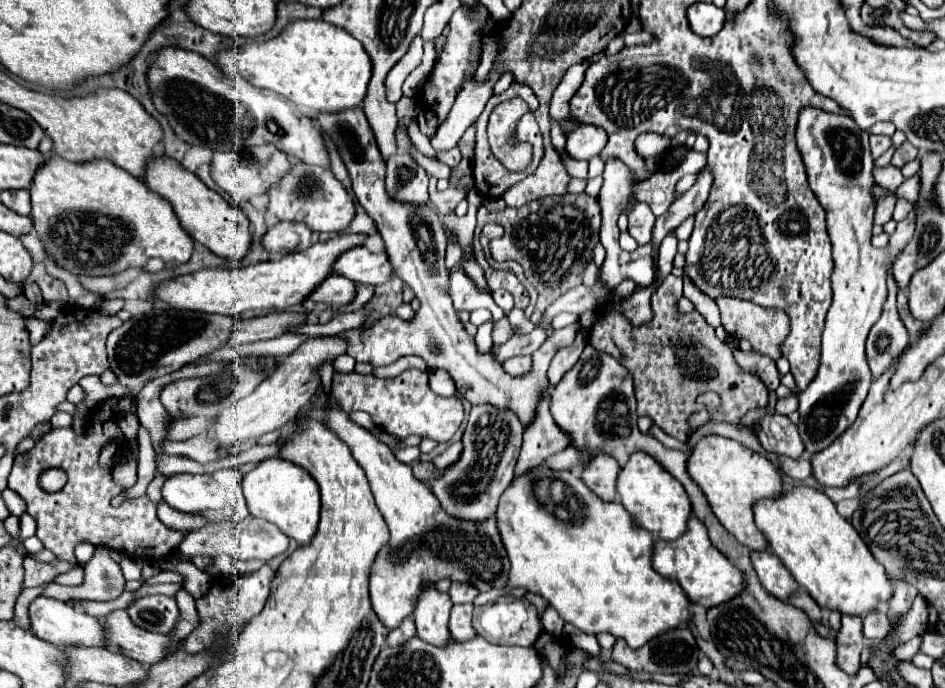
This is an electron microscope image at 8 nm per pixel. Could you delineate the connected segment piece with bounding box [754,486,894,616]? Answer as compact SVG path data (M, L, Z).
M794 488L790 494L782 494L778 500L760 500L754 506L756 526L764 532L770 542L770 550L782 560L782 564L792 572L794 580L822 606L828 610L836 610L840 614L850 616L866 616L868 612L876 612L880 602L888 602L894 594L894 586L886 576L884 566L872 558L872 552L858 536L854 526L844 520L834 502L814 488Z

